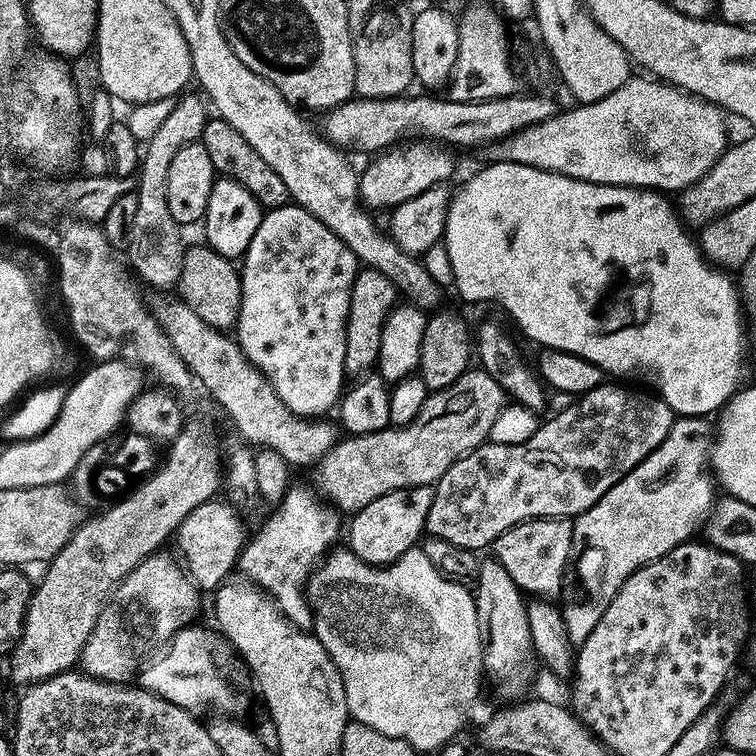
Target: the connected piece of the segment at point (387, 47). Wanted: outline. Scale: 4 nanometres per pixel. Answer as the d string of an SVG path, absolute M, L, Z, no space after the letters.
M400 4L397 8L380 8L364 20L364 29L354 36L354 86L355 95L365 100L389 100L392 96L403 96L414 84L414 58L412 56L412 36L414 34L413 9Z

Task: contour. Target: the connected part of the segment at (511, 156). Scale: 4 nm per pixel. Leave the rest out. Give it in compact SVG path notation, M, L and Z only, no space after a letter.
M639 75L598 102L557 111L549 120L487 145L487 159L534 166L591 184L619 184L661 194L685 190L703 178L727 148L725 113L663 80Z

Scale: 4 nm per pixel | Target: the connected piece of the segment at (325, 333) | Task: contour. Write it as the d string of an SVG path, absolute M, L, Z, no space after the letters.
M289 202L282 207L276 207L265 211L258 231L254 234L253 241L244 252L240 264L241 273L241 299L239 318L234 329L234 336L248 361L254 365L267 378L275 393L282 398L286 406L290 407L296 416L304 416L308 419L325 417L332 409L337 407L340 397L343 395L346 383L345 352L346 352L346 326L348 325L350 294L353 292L353 284L360 271L360 263L352 250L325 223L315 218L305 208Z

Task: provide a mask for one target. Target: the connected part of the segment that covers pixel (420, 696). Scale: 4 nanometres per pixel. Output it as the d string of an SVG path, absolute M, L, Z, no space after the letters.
M413 546L409 552L403 552L392 564L379 566L368 564L360 560L350 550L333 550L317 564L312 575L308 577L306 595L308 604L312 607L312 622L314 635L320 639L324 649L330 654L334 666L342 674L342 686L346 686L346 706L349 717L355 723L365 724L374 730L378 730L387 736L394 736L399 740L405 740L407 744L415 748L417 753L435 753L453 739L452 736L464 724L464 715L468 707L476 700L480 692L480 675L485 675L484 667L484 644L478 626L478 614L476 613L475 595L465 585L455 584L453 580L447 580L438 570L434 570L434 562L426 558L426 554L419 547Z

